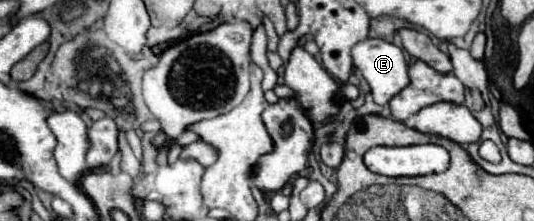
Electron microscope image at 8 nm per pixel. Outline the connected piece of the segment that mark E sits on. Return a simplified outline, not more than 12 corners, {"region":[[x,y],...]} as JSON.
{"region":[[382,38],[352,48],[356,70],[384,106],[408,86],[402,48]]}

